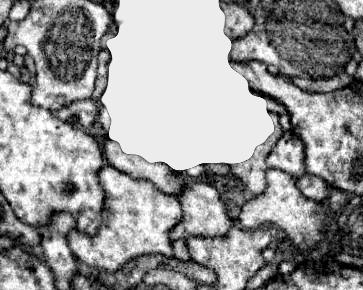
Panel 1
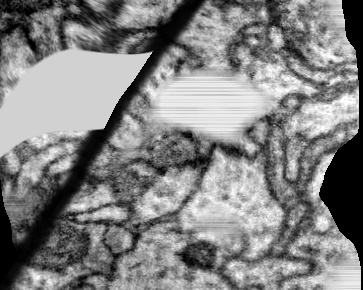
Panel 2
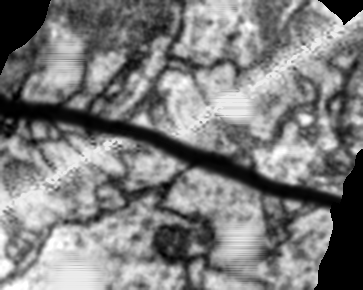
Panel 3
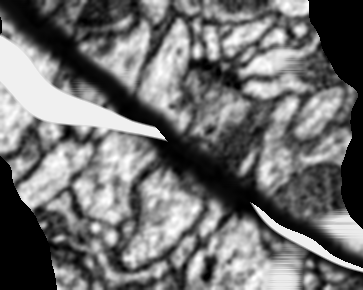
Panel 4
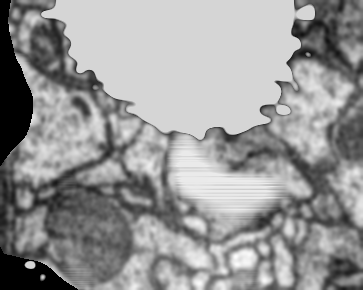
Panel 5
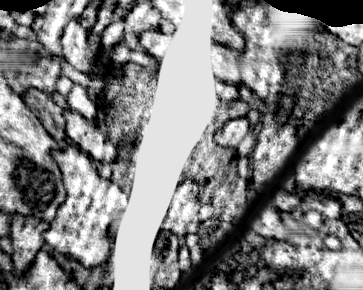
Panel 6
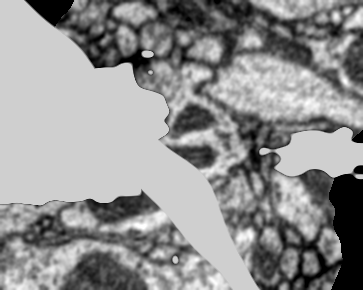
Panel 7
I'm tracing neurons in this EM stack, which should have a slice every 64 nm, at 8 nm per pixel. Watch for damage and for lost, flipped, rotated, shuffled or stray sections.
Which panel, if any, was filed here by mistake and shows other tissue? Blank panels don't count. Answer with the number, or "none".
7

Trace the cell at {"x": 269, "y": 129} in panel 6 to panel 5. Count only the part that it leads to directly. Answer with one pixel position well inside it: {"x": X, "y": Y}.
{"x": 144, "y": 158}

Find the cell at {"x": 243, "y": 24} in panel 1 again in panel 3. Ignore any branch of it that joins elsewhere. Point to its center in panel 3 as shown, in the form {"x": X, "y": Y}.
{"x": 63, "y": 79}

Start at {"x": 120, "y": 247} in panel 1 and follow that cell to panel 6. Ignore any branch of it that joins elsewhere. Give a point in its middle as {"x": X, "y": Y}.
{"x": 81, "y": 226}

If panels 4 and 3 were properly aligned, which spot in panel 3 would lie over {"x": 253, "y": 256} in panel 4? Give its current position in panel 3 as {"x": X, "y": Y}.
{"x": 195, "y": 20}

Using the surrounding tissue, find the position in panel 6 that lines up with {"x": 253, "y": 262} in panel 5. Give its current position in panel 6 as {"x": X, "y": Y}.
{"x": 107, "y": 52}

